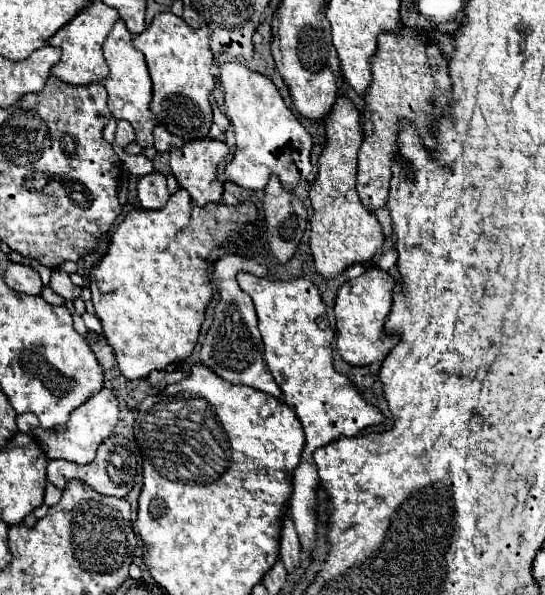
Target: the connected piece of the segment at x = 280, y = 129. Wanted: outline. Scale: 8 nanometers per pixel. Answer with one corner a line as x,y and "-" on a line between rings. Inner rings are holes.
237,61
221,65
221,85
225,89
227,115
235,129
237,149
233,159
225,165
225,175
243,189
261,191
271,173
277,173
285,187
295,187
311,173
311,149
313,141
297,115
285,105
277,87
267,75
247,69

